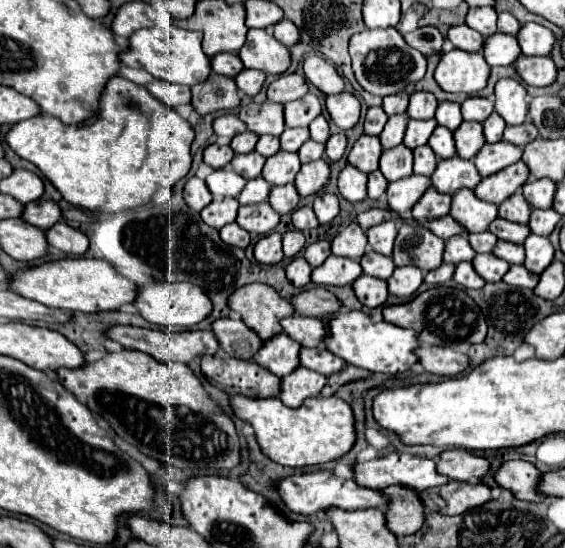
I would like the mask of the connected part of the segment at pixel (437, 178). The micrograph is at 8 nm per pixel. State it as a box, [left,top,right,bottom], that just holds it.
[431,155,481,195]

